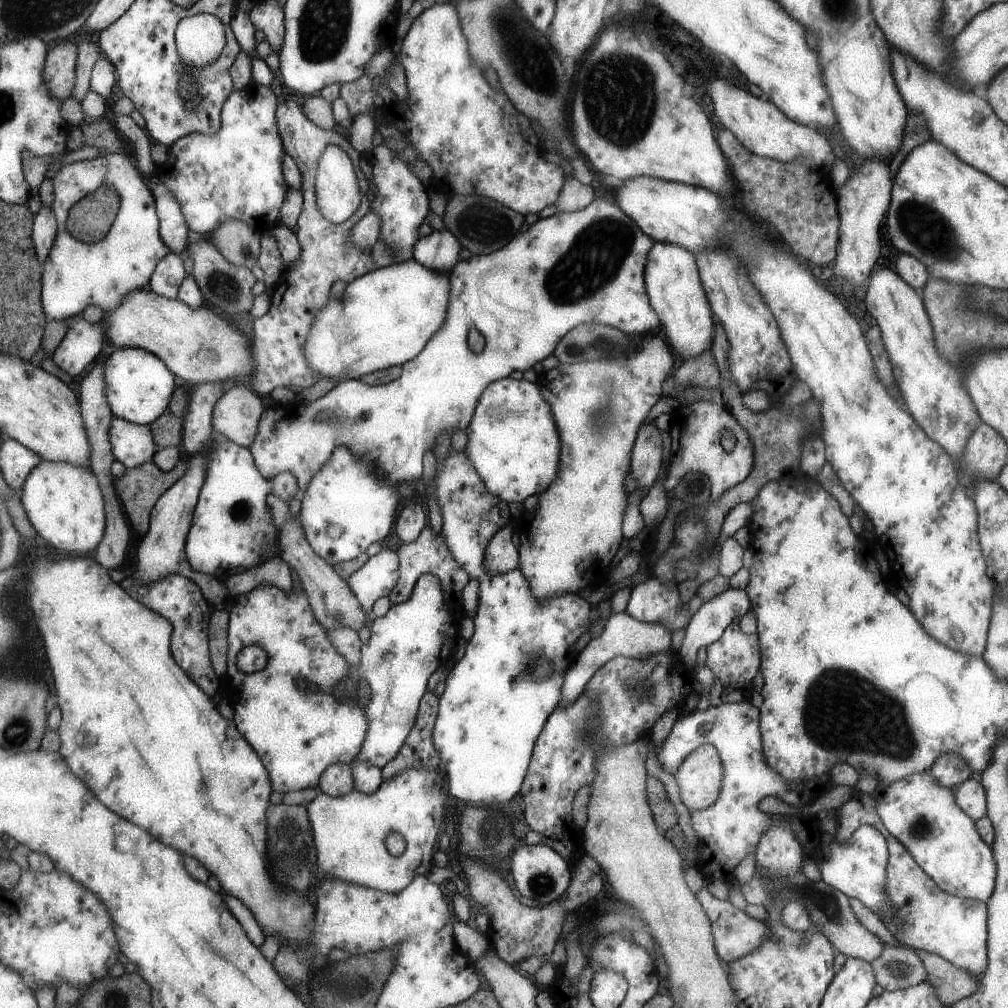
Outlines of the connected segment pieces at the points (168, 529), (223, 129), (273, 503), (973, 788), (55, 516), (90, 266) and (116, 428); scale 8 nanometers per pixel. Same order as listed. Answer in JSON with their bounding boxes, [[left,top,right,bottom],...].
[[128,439,226,605],[158,82,288,235],[249,198,661,532],[955,778,988,822],[22,461,109,555],[44,152,170,320],[110,417,157,468]]

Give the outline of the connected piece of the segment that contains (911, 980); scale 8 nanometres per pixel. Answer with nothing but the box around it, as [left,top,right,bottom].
[871,945,929,992]

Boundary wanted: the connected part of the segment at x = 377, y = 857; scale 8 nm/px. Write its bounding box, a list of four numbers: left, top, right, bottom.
[306,768,448,892]

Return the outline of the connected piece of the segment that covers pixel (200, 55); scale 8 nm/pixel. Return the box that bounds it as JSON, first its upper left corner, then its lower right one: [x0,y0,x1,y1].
[175,13,226,66]

